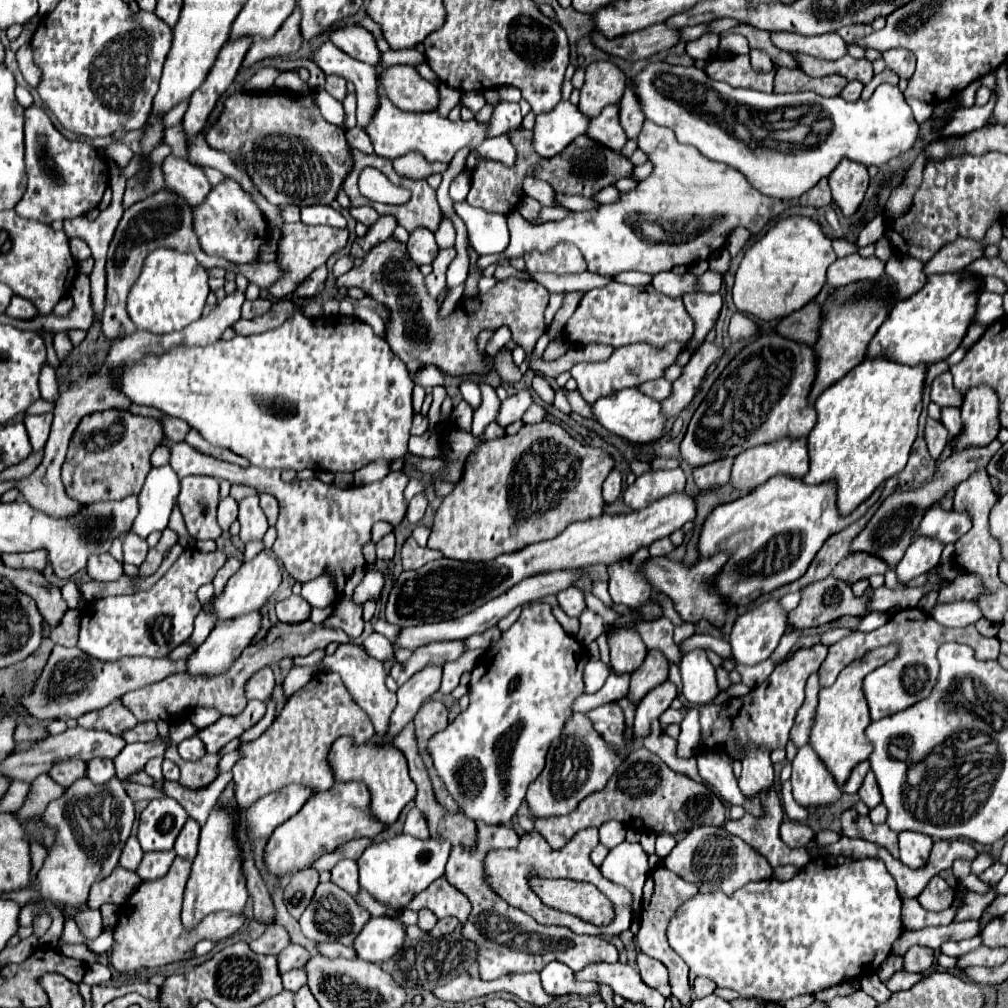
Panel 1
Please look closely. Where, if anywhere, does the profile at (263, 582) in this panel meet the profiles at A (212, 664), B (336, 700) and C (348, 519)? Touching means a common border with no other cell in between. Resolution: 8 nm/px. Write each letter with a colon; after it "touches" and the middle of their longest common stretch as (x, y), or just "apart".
A: touches (239, 616)
B: apart
C: touches (277, 560)

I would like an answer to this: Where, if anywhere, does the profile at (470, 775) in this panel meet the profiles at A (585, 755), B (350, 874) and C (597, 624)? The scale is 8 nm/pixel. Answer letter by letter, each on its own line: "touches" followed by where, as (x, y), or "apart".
A: touches (546, 754)
B: apart
C: touches (579, 642)

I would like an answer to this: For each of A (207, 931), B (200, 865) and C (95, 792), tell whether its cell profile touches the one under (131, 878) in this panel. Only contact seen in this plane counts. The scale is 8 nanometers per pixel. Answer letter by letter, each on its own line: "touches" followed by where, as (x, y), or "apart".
A: touches (130, 894)
B: apart
C: touches (96, 882)

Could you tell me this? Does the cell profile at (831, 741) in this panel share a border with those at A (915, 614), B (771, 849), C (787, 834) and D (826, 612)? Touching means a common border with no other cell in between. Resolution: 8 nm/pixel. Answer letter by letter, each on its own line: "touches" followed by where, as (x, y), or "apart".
A: touches (867, 674)
B: apart
C: apart
D: apart

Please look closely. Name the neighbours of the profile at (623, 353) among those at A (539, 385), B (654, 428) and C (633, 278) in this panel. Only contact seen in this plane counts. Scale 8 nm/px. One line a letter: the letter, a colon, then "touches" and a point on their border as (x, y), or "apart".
A: apart
B: touches (613, 393)
C: apart

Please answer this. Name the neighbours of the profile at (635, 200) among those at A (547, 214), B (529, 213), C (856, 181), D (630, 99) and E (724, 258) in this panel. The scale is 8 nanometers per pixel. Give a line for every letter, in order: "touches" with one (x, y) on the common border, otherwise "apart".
A: touches (551, 220)
B: touches (522, 215)
C: touches (829, 189)
D: touches (640, 130)
E: touches (716, 251)

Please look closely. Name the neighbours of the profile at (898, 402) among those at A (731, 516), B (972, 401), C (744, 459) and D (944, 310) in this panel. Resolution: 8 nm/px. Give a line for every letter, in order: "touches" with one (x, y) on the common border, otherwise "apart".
A: touches (837, 495)
B: apart
C: touches (808, 457)
D: touches (897, 361)

